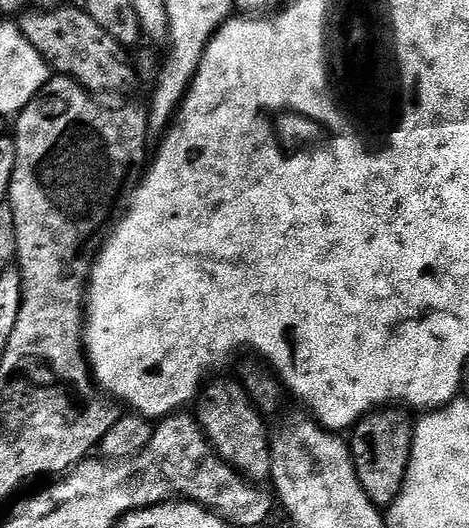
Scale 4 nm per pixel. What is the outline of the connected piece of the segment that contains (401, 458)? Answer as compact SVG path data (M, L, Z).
M381 408L364 415L350 430L350 449L358 480L366 496L370 496L374 505L381 508L392 505L398 492L402 492L402 484L406 480L414 429L413 419L410 420L407 416L409 417L400 408Z

